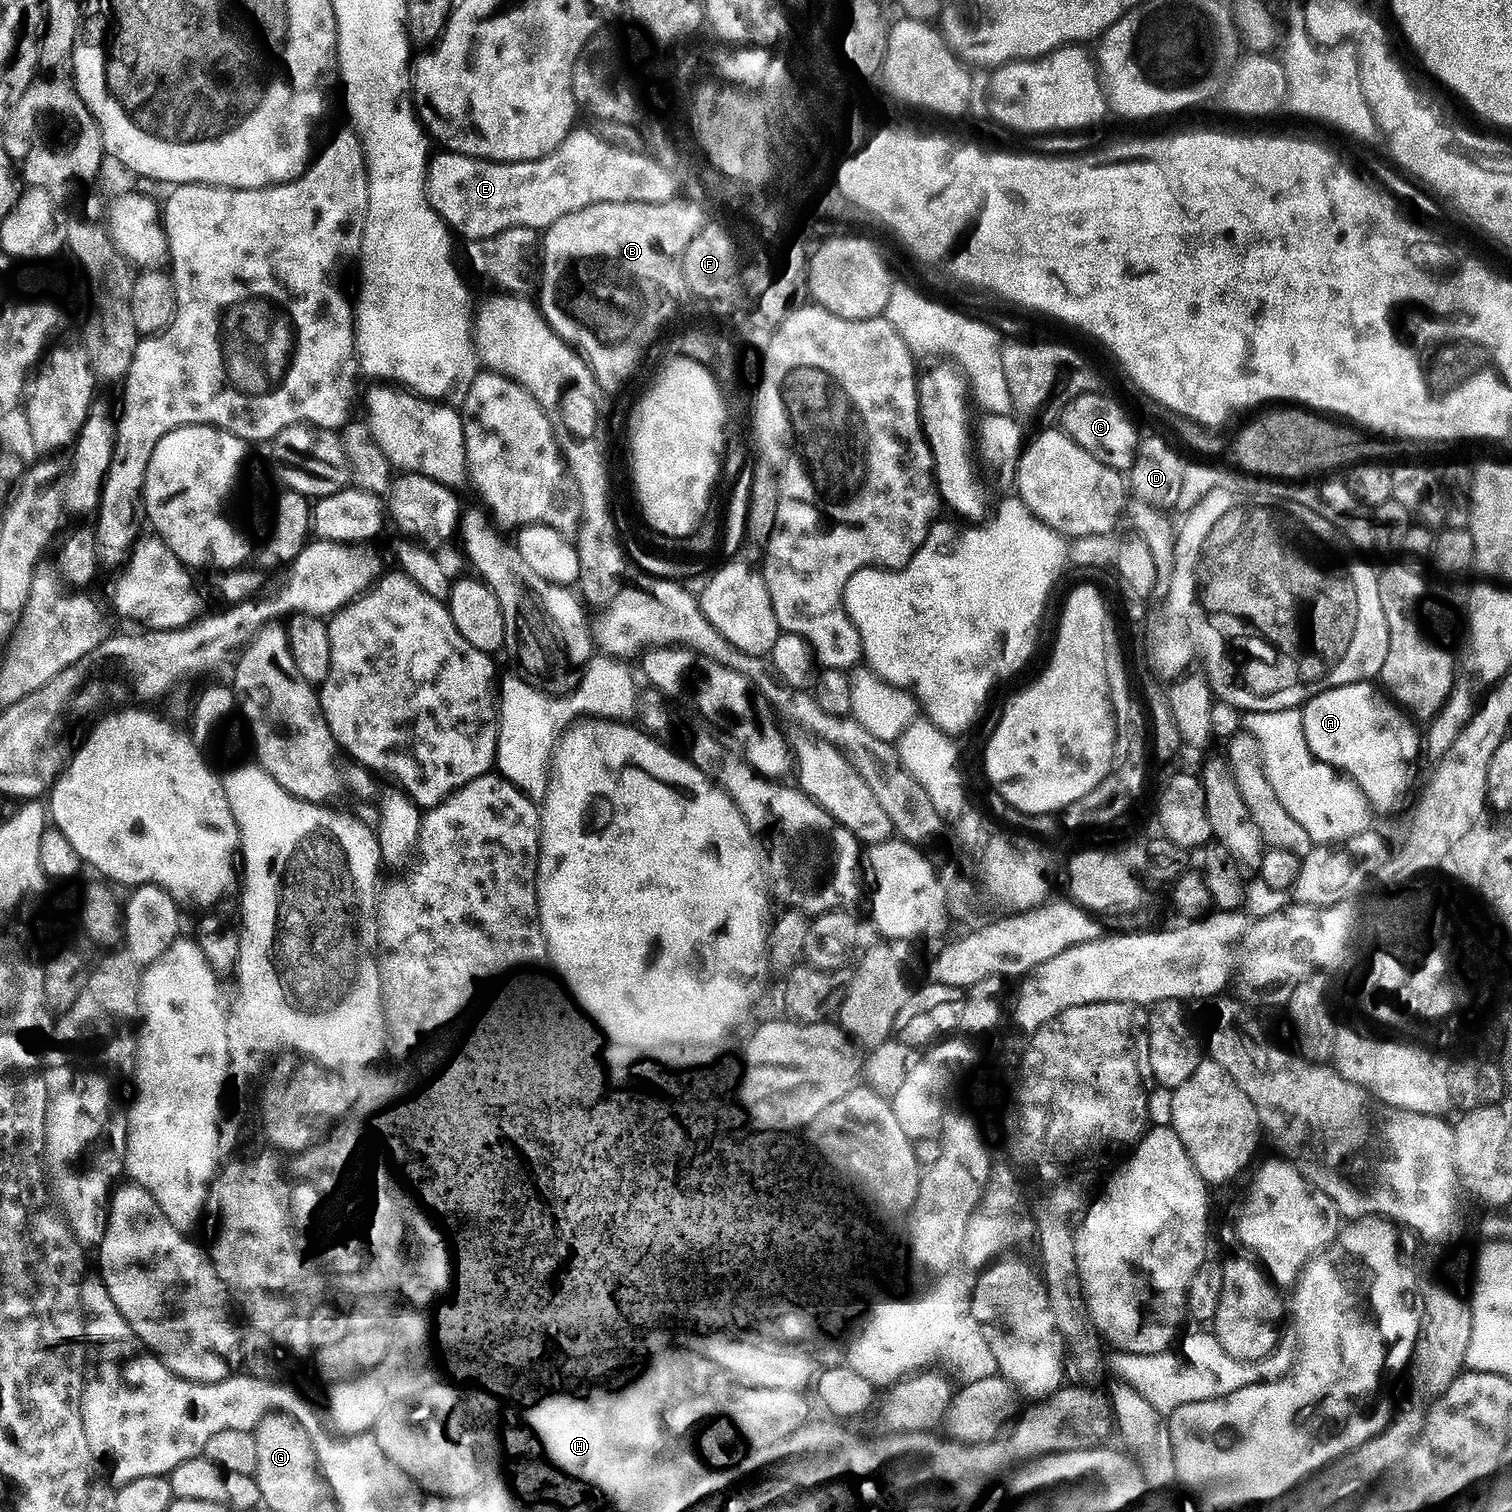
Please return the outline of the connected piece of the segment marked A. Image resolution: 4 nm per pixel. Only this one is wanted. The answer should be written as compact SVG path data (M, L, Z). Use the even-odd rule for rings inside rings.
M1375 683L1331 688L1309 700L1302 711L1312 753L1353 780L1377 813L1392 812L1403 802L1412 784L1412 767L1420 752L1422 756L1422 736L1416 733L1417 725Z

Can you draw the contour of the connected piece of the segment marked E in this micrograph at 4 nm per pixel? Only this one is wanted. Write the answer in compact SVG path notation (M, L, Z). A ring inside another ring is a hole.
M580 130L571 131L569 136L565 138L565 141L556 150L549 154L549 156L542 157L541 160L536 161L502 164L498 161L479 160L476 157L460 156L458 153L447 150L441 151L441 153L441 156L437 160L435 157L428 165L428 201L434 206L434 210L439 216L448 223L448 227L452 229L453 233L457 237L465 236L465 241L468 242L494 238L506 230L514 230L515 228L546 230L550 226L554 226L554 222L558 222L558 218L562 218L566 214L574 214L578 210L586 210L595 204L665 204L666 202L677 199L680 192L680 184L674 178L674 174L670 174L670 170L662 167L651 155L616 149L609 142L604 141L596 130L590 130L590 132L580 132Z

